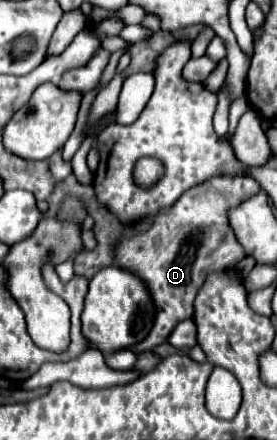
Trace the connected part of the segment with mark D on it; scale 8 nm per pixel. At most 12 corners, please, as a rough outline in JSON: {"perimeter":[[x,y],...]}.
{"perimeter":[[253,178],[187,190],[149,230],[115,244],[147,282],[167,342],[207,276],[245,258],[227,214]]}

